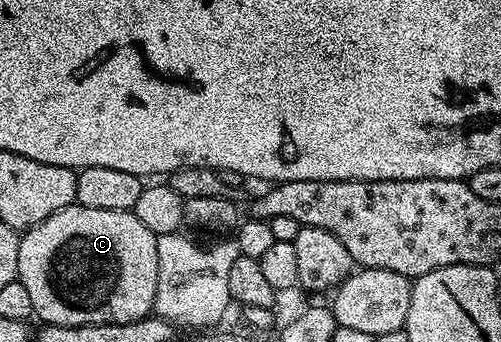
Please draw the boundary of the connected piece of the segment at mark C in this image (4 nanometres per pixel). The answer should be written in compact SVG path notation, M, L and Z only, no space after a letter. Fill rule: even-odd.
M71 205L47 216L39 224L35 224L30 230L21 234L21 243L19 244L19 268L17 269L17 278L27 288L27 293L31 296L34 315L42 323L51 326L94 326L95 324L127 324L140 318L148 318L153 314L153 305L155 304L155 284L159 276L159 252L157 251L158 235L151 232L136 218L132 212L124 210L123 212L107 212L107 208L87 208L86 206Z

